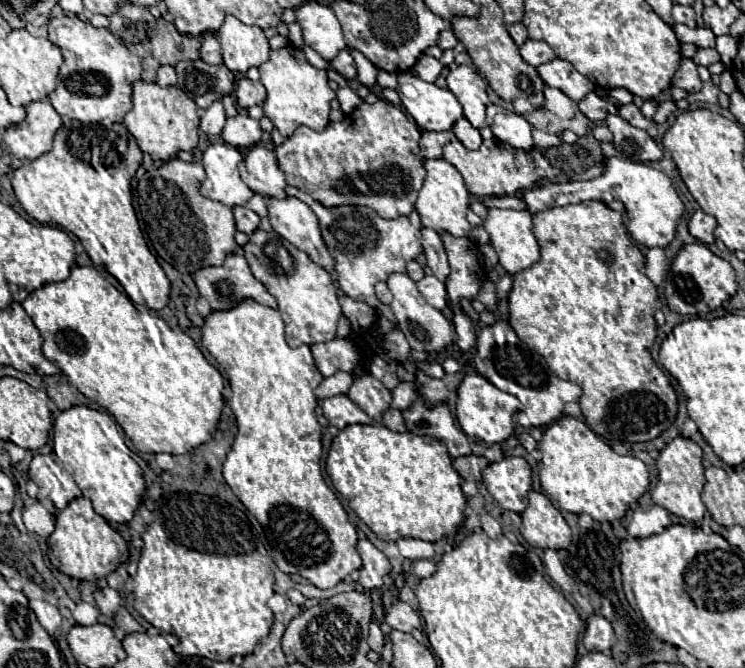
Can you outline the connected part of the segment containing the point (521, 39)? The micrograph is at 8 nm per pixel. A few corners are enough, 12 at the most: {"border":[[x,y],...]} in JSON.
{"border":[[523,23],[507,25],[509,35],[521,47],[527,41]]}

